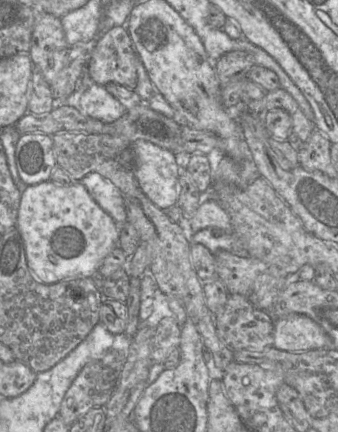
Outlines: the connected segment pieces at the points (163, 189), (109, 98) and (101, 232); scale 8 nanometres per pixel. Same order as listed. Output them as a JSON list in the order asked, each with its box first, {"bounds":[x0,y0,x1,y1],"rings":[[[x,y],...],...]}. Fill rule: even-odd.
[{"bounds":[133,140,184,211],"rings":[[[146,140],[133,142],[135,176],[143,193],[160,209],[166,211],[177,205],[179,197],[179,176],[184,169],[181,157]]]},{"bounds":[76,83,125,123],"rings":[[[91,83],[76,98],[76,107],[84,115],[111,123],[120,118],[125,107],[104,86]]]},{"bounds":[16,180,120,284],"rings":[[[47,180],[26,186],[21,191],[16,228],[24,241],[28,267],[35,280],[44,284],[77,277],[91,277],[99,270],[104,258],[119,245],[120,226],[97,204],[81,182],[60,185]]]}]

